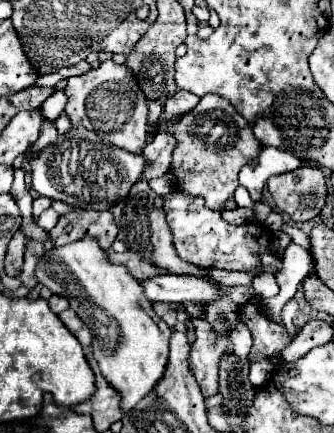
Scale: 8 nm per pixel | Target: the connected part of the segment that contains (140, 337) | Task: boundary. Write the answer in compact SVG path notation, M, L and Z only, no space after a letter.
M93 238L49 250L37 264L39 282L53 294L67 296L75 314L85 322L93 334L93 358L101 374L121 396L121 412L127 414L143 400L163 378L169 360L169 336L173 331L187 332L186 310L178 311L177 323L170 327L157 318L151 302L145 298L137 280L107 260L107 252L99 248Z

